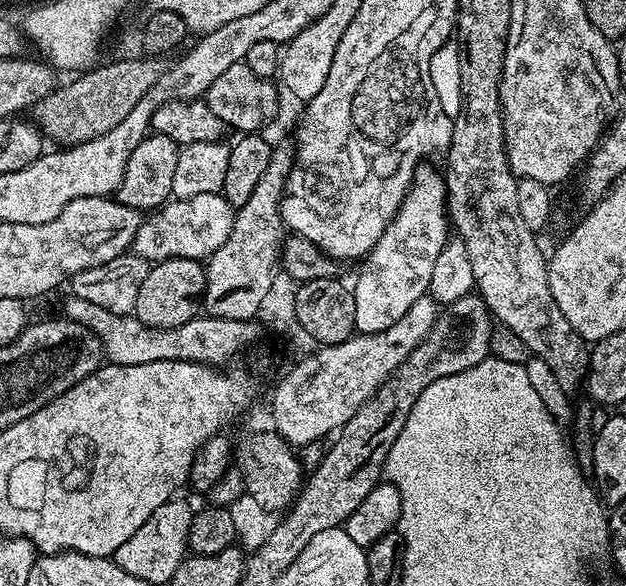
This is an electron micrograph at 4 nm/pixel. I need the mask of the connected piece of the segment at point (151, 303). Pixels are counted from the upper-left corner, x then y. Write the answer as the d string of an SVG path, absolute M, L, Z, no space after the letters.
M168 258L152 263L147 280L139 284L132 313L151 328L179 328L187 320L198 317L205 297L205 267L196 258Z

